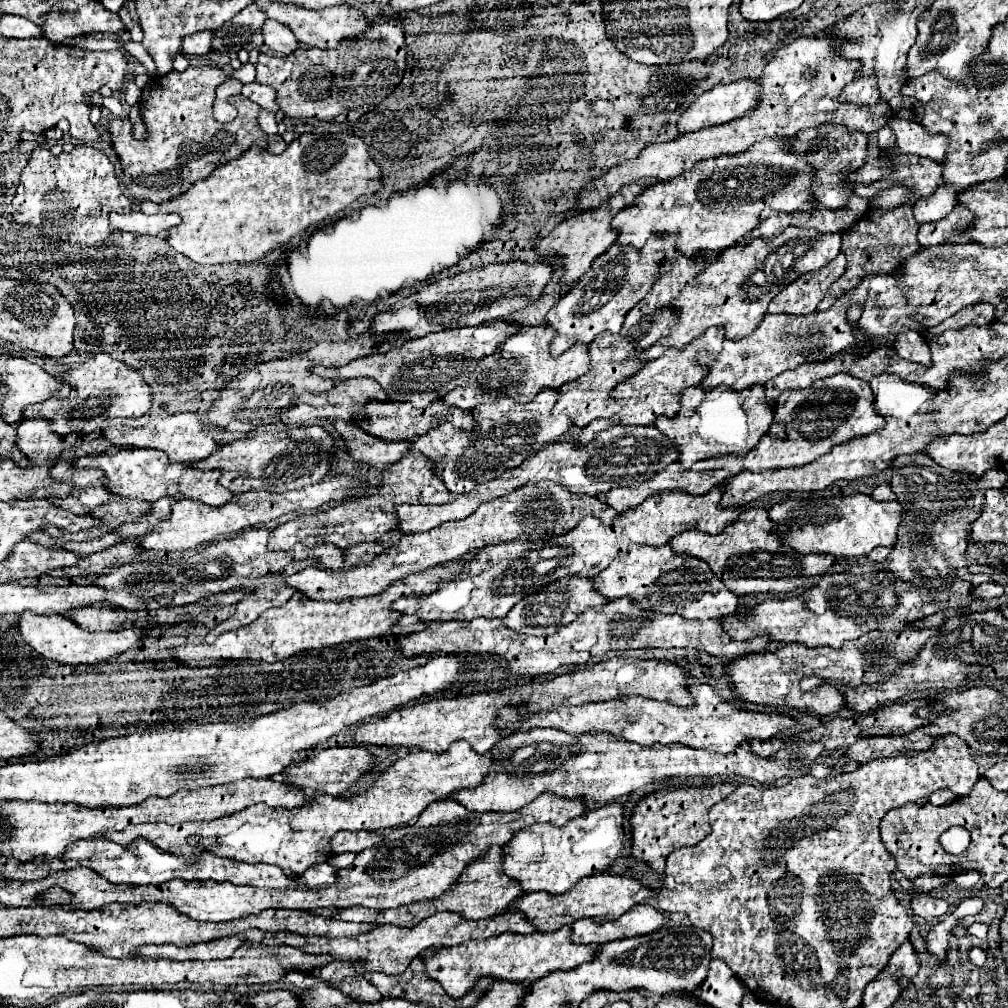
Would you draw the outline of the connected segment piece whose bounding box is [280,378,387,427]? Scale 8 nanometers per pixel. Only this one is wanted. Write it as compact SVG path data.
M351 378L345 382L339 382L331 392L321 394L303 394L299 398L293 400L292 406L289 409L281 412L280 420L288 426L300 426L310 422L315 418L331 418L349 420L349 416L356 416L361 412L361 408L365 408L365 404L369 400L387 400L385 390L379 386L377 380L373 378Z

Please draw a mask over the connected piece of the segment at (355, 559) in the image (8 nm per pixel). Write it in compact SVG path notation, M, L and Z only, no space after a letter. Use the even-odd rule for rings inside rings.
M363 542L363 544L351 546L349 550L345 550L345 556L349 556L349 564L345 564L345 566L349 570L351 566L371 564L383 550L385 550L385 546L379 542Z

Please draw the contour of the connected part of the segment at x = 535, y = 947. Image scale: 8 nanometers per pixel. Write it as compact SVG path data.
M563 926L555 932L533 932L529 936L503 932L487 940L469 940L469 944L439 948L433 954L423 952L427 974L435 978L453 998L461 998L475 984L475 980L485 974L509 982L531 982L547 976L549 972L571 970L585 962L591 962L595 960L595 954L597 946L575 944L571 940L571 926Z

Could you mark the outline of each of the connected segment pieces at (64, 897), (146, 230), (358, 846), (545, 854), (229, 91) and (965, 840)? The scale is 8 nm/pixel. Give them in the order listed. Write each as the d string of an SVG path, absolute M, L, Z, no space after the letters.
M53 886L53 888L49 888L45 894L41 894L41 902L45 902L45 906L47 906L47 904L71 906L71 902L73 902L73 894L65 892L63 888L57 888L57 886Z
M133 211L130 214L113 214L111 216L111 228L115 230L127 230L137 235L165 236L169 228L181 224L179 214L155 214L146 215L141 211Z
M359 830L359 832L337 832L331 840L331 848L333 854L341 854L341 852L361 852L365 848L371 848L375 844L379 844L383 840L381 834L377 832L369 832L369 830Z
M605 804L569 824L557 828L549 824L533 824L521 830L509 844L503 846L507 876L519 880L525 892L547 890L551 894L567 892L577 880L605 872L621 856L623 850L623 810L625 804Z
M229 78L229 80L225 80L223 84L219 84L219 86L217 86L215 104L225 104L225 102L227 102L231 96L239 94L239 92L241 92L241 88L243 88L243 84L241 84L239 80L235 80L235 78Z
M955 826L945 831L939 838L939 841L943 848L947 852L953 852L953 854L959 854L964 852L970 843L970 834L963 827Z

